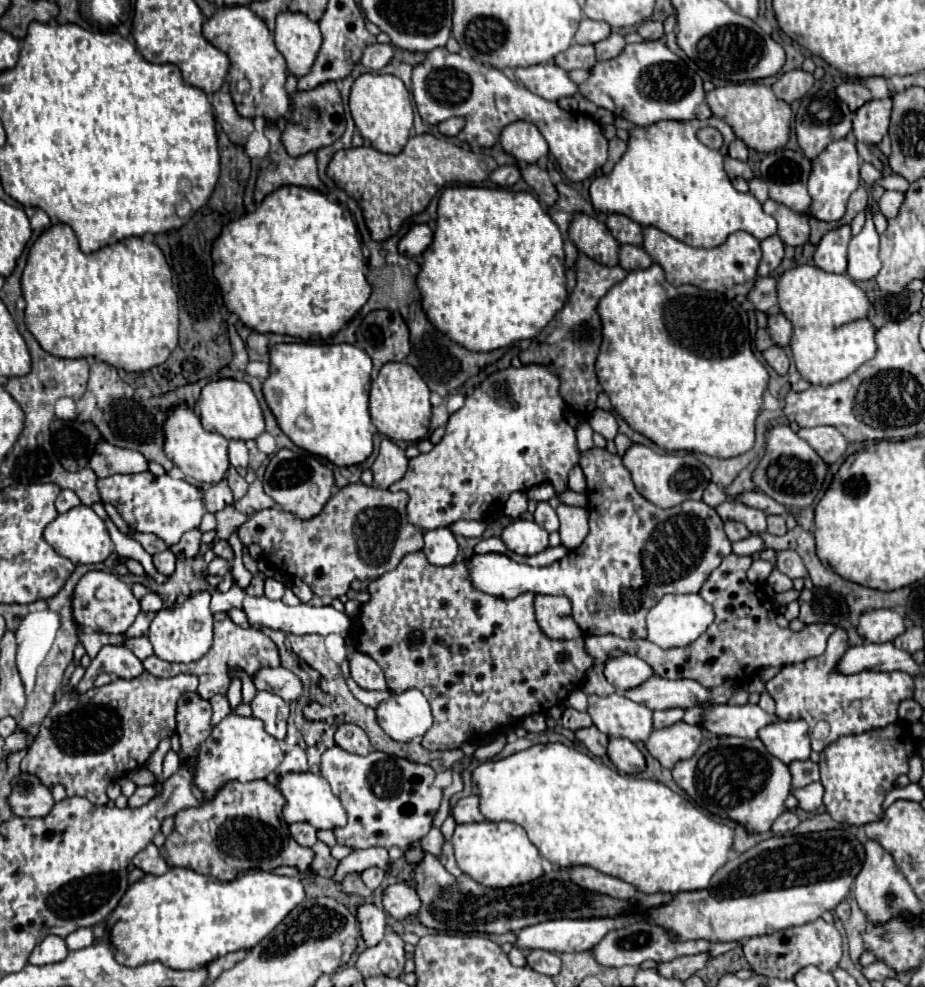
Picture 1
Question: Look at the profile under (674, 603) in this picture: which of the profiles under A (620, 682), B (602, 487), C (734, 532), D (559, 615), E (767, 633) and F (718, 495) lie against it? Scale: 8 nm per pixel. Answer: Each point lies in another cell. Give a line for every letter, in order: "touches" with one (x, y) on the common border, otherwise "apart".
A: apart
B: touches (658, 602)
C: apart
D: apart
E: touches (697, 637)
F: apart

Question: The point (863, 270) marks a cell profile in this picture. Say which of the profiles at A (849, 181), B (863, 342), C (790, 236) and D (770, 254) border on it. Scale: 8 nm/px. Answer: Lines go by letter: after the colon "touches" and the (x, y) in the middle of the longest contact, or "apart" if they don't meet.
A: apart
B: touches (852, 278)
C: apart
D: apart

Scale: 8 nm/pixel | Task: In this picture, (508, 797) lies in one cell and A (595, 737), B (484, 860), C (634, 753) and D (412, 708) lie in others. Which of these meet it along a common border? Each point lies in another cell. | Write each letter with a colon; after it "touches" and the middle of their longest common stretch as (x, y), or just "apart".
A: touches (595, 757)
B: touches (524, 829)
C: touches (621, 772)
D: apart

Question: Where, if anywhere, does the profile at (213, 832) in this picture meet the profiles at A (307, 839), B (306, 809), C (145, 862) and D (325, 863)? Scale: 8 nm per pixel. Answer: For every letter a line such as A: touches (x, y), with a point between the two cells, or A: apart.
A: touches (294, 839)
B: touches (283, 805)
C: touches (163, 858)
D: touches (312, 858)

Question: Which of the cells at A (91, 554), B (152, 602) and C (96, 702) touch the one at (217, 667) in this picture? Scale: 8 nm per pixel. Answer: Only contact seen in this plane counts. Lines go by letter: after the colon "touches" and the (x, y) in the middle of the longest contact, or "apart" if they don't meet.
A: apart
B: apart
C: touches (174, 676)

